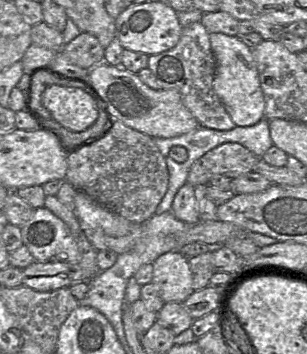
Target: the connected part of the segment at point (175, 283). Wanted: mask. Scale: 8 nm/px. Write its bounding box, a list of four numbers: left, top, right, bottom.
[152,251,194,303]

